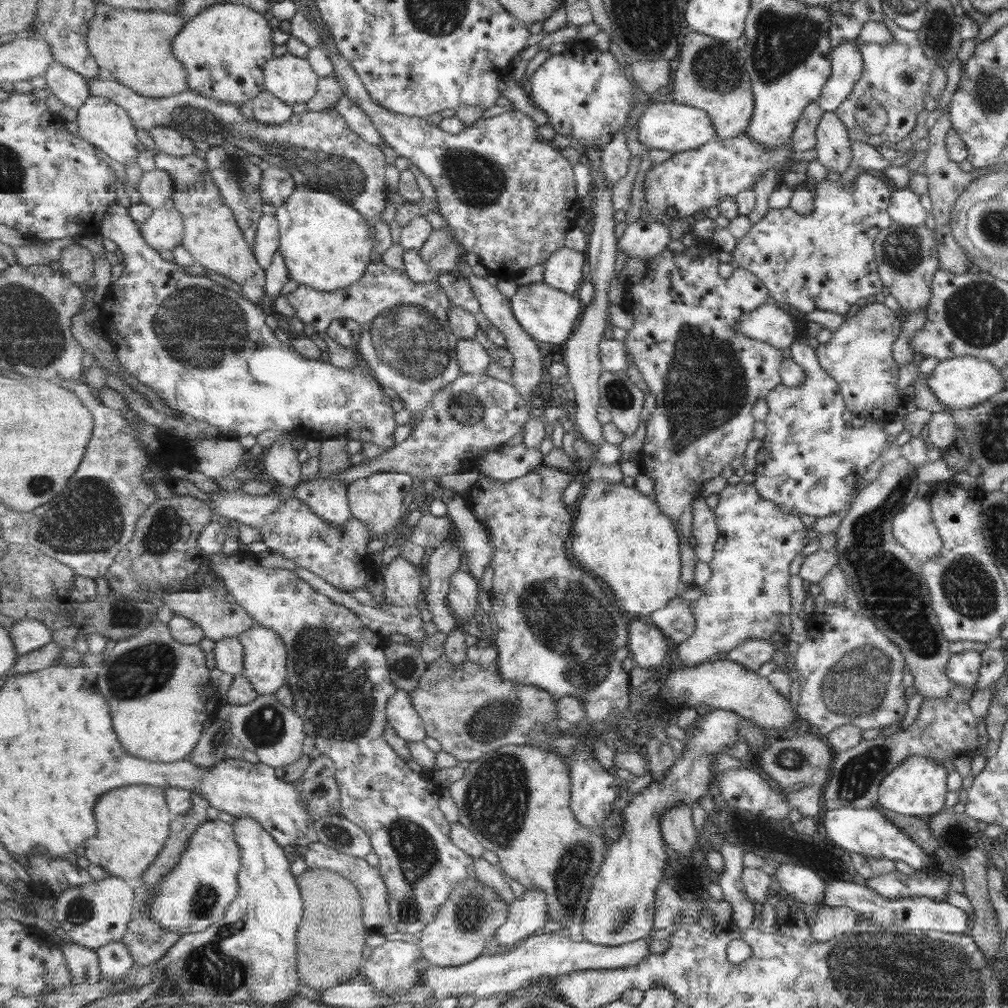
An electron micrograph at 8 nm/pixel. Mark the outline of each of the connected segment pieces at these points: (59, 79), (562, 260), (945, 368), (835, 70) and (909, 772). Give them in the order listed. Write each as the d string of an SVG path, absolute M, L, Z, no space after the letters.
M59 62L49 66L44 77L48 88L71 109L78 110L92 95L88 78Z
M564 247L546 261L543 282L567 294L577 294L585 278L587 260L585 252Z
M972 356L948 358L937 362L925 378L925 383L927 383L937 401L945 405L945 409L971 407L988 400L993 394L1004 389L1003 377L1001 377L999 369L996 369L985 359Z
M849 39L830 49L828 57L831 74L823 84L819 98L815 100L819 110L834 112L859 80L863 59L858 45L856 39Z
M907 755L895 768L891 769L876 790L879 806L891 810L892 813L911 815L912 817L926 818L946 809L945 802L945 777L947 768L943 763L933 762L921 755Z

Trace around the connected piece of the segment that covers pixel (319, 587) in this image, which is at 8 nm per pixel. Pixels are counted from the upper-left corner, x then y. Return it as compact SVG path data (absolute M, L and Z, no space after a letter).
M296 567L296 572L299 574L299 578L310 583L310 586L313 586L315 590L325 594L333 603L338 603L339 605L349 608L356 615L356 618L359 618L359 621L369 630L374 631L379 634L382 638L388 639L390 635L399 634L405 635L408 637L409 644L419 648L418 643L427 637L423 631L423 620L421 620L421 607L407 606L402 608L401 606L389 605L387 610L380 610L380 608L371 608L367 604L361 604L355 596L352 596L351 593L341 591L339 588L332 586L331 583L327 582L323 577L307 570L307 568Z

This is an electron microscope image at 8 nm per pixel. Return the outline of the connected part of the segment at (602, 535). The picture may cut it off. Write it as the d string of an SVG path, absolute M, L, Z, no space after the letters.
M592 479L584 485L576 502L573 536L569 543L573 542L573 556L585 568L611 582L615 594L619 594L623 611L649 619L653 612L666 608L686 588L682 581L681 539L677 527L671 517L663 513L661 505L637 486Z

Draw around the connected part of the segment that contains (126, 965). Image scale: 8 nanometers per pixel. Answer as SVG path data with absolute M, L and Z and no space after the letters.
M111 942L101 946L96 954L100 960L103 980L113 982L123 980L135 967L135 960L123 942Z

